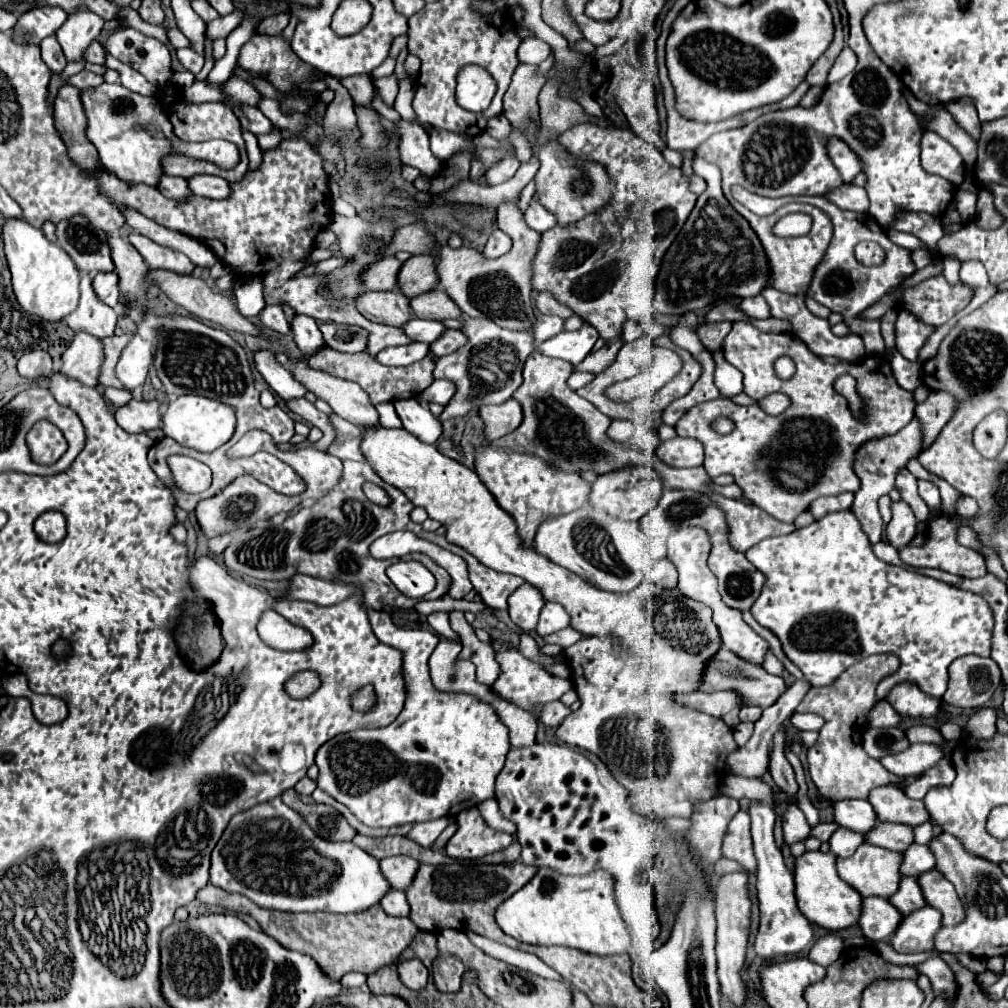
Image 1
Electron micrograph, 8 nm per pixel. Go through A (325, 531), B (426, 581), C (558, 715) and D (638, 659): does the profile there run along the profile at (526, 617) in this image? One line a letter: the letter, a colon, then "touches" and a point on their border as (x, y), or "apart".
A: touches (513, 592)
B: apart
C: apart
D: touches (537, 589)

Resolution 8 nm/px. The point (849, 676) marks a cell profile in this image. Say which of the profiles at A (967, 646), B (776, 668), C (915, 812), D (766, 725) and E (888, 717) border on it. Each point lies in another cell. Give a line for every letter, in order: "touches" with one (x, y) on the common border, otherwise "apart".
A: touches (861, 660)
B: apart
C: touches (883, 785)
D: touches (803, 698)
E: touches (870, 711)

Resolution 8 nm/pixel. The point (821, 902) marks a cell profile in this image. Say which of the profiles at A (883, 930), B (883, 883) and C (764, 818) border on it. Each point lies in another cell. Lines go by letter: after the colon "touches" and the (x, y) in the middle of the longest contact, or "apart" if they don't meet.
A: touches (860, 910)
B: touches (844, 881)
C: touches (796, 901)

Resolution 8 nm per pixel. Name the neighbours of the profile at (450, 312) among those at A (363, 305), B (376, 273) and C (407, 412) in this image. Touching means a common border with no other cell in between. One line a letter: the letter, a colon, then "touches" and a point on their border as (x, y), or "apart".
A: touches (411, 308)
B: apart
C: apart

